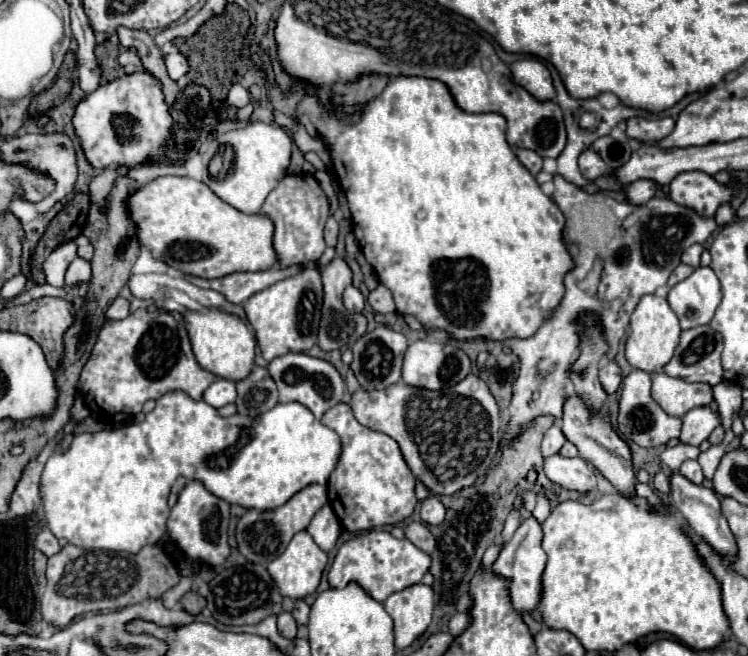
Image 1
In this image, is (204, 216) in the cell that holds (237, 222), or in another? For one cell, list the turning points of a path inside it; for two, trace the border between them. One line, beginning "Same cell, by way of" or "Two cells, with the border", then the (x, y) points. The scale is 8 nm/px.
Same cell, by way of (218, 220)

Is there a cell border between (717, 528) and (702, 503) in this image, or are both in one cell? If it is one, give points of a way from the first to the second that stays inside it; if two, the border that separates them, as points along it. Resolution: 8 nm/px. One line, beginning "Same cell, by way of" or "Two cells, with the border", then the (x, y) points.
Same cell, by way of (703, 518)

